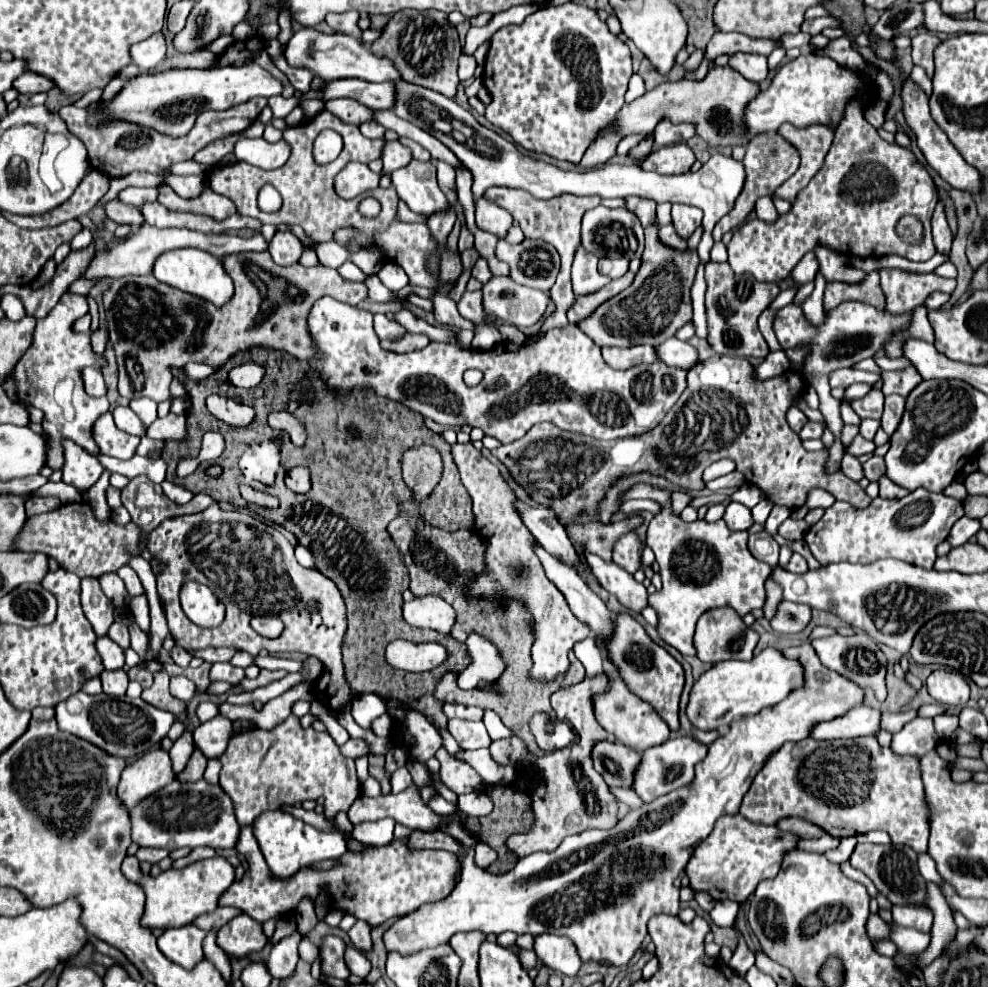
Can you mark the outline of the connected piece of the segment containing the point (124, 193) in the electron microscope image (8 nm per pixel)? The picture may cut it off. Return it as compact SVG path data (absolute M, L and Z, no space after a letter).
M125 188L117 194L117 198L121 202L127 202L131 206L143 206L147 202L155 202L157 200L157 188Z

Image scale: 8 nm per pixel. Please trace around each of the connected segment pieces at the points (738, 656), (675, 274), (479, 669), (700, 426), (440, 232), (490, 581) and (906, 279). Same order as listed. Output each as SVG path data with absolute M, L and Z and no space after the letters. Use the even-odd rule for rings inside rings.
M729 606L707 610L699 618L697 628L695 628L695 648L697 648L697 658L701 662L717 664L723 660L751 660L757 640L759 640L757 632L747 630L741 616Z
M651 224L645 228L645 252L641 258L641 268L635 274L633 284L619 292L615 298L603 302L591 316L577 322L577 326L597 344L597 346L637 346L651 344L659 346L667 338L693 320L691 286L699 266L697 250L675 250L659 242L659 228Z
M469 634L467 638L467 654L471 658L465 668L467 678L471 676L499 676L503 672L503 662L499 658L497 648L479 634Z
M713 356L687 372L685 392L651 432L603 442L541 422L521 440L503 444L491 450L491 454L505 464L513 480L531 494L535 502L551 506L559 524L565 526L567 534L581 544L585 552L597 554L605 562L613 562L613 544L619 536L639 528L643 516L633 514L625 520L603 524L599 522L599 502L619 478L641 472L665 476L683 490L703 490L705 482L701 476L705 468L721 458L731 458L735 460L737 470L751 484L761 488L773 504L795 510L805 504L807 492L813 486L819 486L831 492L837 500L845 500L855 508L867 508L871 498L857 482L849 480L841 470L833 474L825 470L829 460L827 450L805 450L799 434L795 434L787 424L787 410L793 406L795 396L803 394L807 388L801 372L787 370L767 382L759 382L753 372L755 368L745 358ZM535 446L539 446L537 454ZM579 514L587 514L591 520L587 524L577 524L575 518Z
M451 208L449 212L441 212L441 214L433 214L429 220L427 220L427 228L431 230L431 236L435 238L435 244L437 246L443 246L447 242L447 236L451 232L455 224L455 210Z
M453 444L453 458L455 464L459 468L461 474L461 482L467 488L471 500L473 500L473 514L475 514L475 530L479 534L483 534L485 542L489 544L487 548L487 574L477 576L471 586L469 586L469 596L483 596L483 598L493 598L493 600L501 600L501 598L517 598L523 600L523 604L531 610L531 616L535 620L535 642L533 642L533 668L531 668L531 678L537 680L553 680L557 674L565 672L569 668L569 650L573 648L573 644L577 640L583 640L589 636L589 628L579 622L573 612L567 606L567 600L563 598L563 594L559 592L559 588L545 576L545 570L539 562L539 558L535 556L535 538L529 532L529 528L523 524L523 520L519 518L519 510L515 510L515 496L509 488L509 484L501 478L497 466L493 466L479 450L473 448L473 444Z
M883 268L881 272L881 290L887 298L889 314L905 314L915 306L923 304L925 298L939 290L951 294L955 290L953 278L941 278L937 274L919 274L899 268Z

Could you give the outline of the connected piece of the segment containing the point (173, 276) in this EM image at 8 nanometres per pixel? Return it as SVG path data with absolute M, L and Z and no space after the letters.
M181 248L181 250L171 250L171 252L161 254L155 262L153 276L163 284L169 284L169 286L179 288L189 294L195 294L197 298L203 298L203 300L211 302L213 306L225 306L233 294L233 280L223 270L223 262L197 248Z

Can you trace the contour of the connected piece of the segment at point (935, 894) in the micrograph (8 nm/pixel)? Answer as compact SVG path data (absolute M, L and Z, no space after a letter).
M927 882L927 902L929 902L927 906L935 914L935 922L931 928L931 944L925 952L919 954L921 968L927 966L929 962L933 962L935 956L939 956L947 948L947 942L951 942L951 938L957 932L957 926L955 926L953 916L951 916L951 908L947 906L947 902L941 896L941 892L937 890L937 886L931 886L929 882Z

